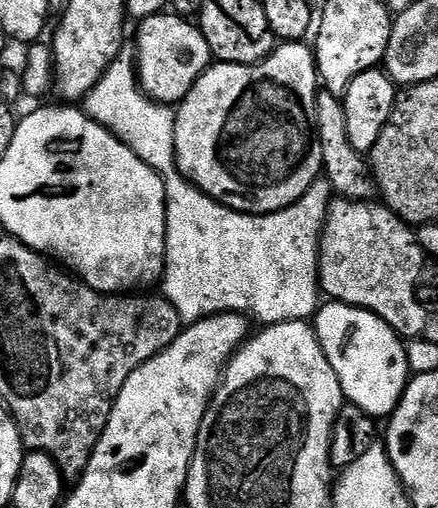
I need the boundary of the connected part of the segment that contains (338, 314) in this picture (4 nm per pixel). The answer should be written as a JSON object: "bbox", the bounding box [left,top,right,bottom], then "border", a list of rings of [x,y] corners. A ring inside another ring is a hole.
{"bbox":[312,301,412,415],"border":[[[333,301],[323,302],[319,306],[312,326],[324,349],[324,357],[328,357],[332,369],[336,369],[343,396],[369,415],[393,415],[412,375],[407,344],[398,334],[378,315]]]}

